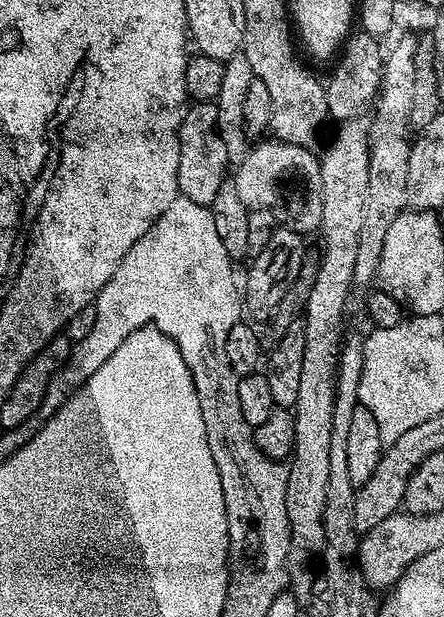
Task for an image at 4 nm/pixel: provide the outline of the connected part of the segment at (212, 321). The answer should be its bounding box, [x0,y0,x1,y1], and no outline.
[38,196,245,422]

